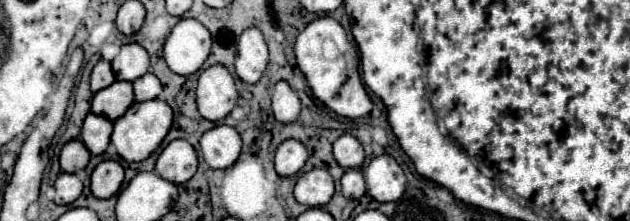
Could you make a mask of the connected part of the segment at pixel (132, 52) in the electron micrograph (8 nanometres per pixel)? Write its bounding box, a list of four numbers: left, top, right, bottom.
[111,43,149,81]

